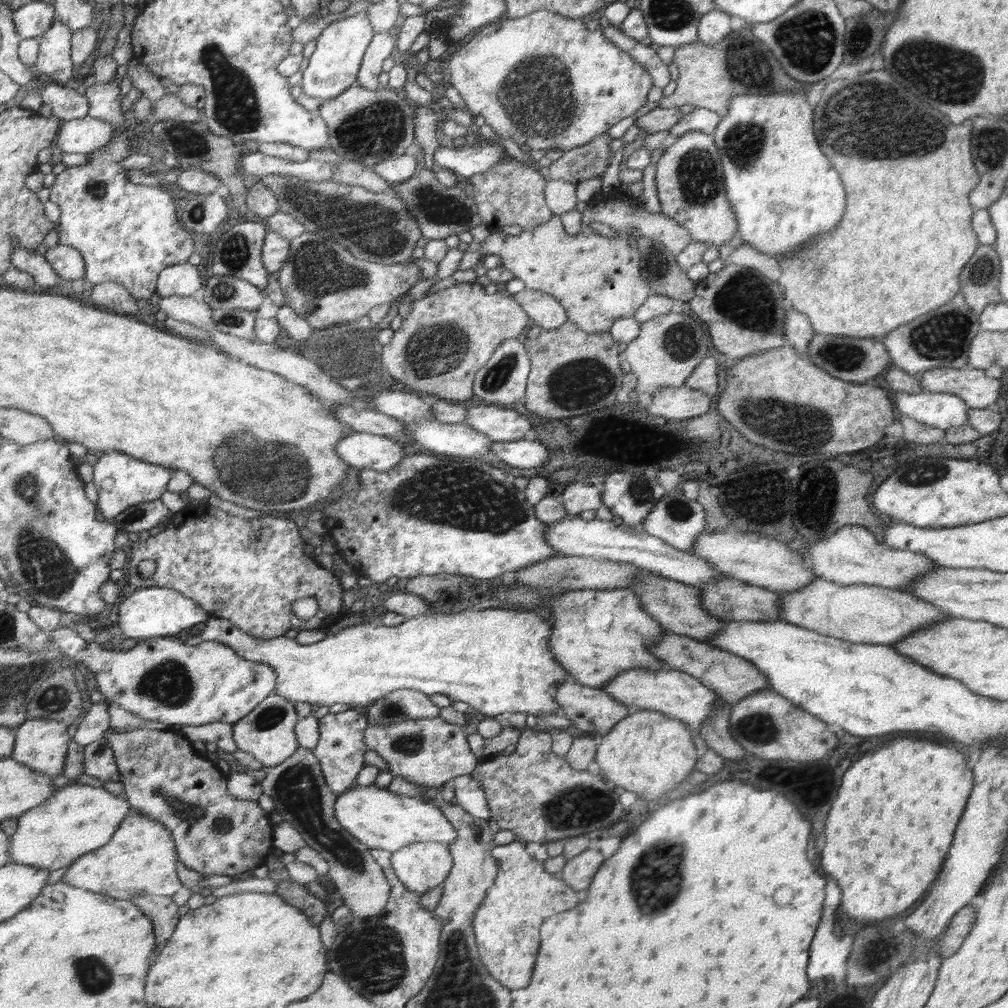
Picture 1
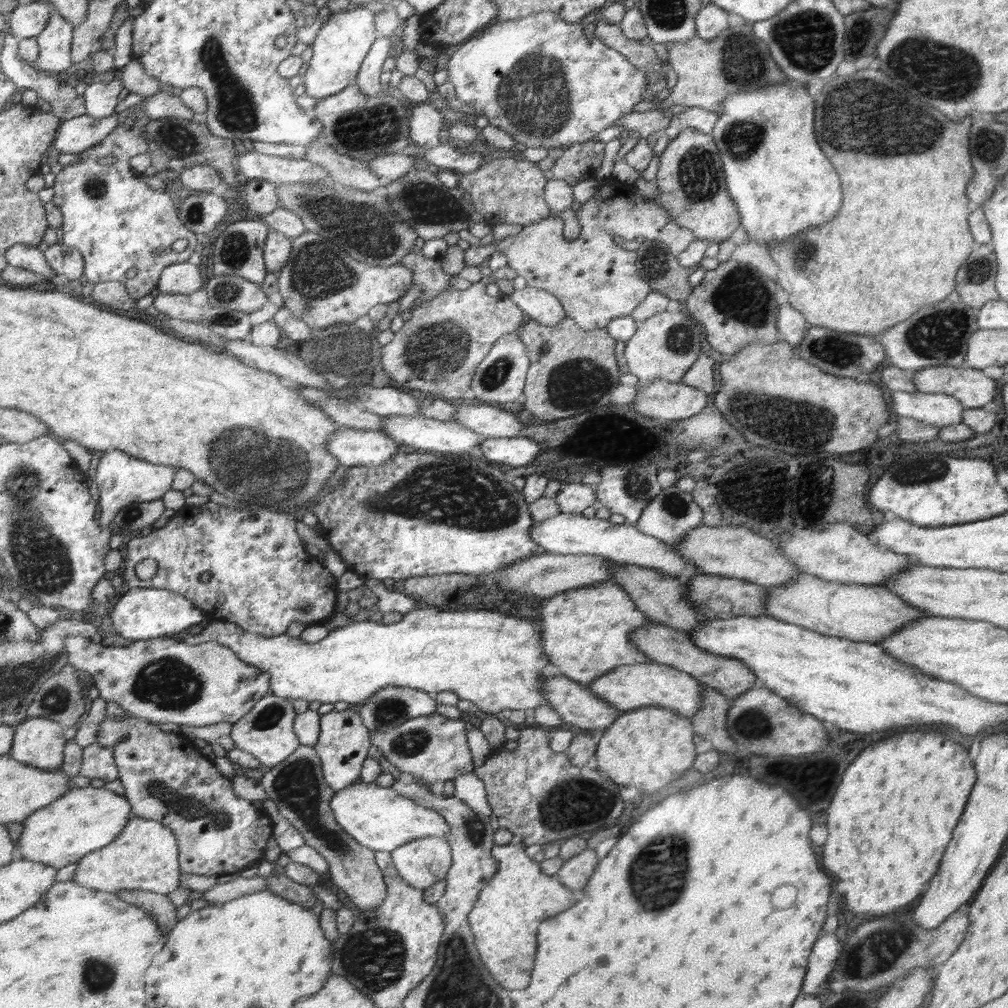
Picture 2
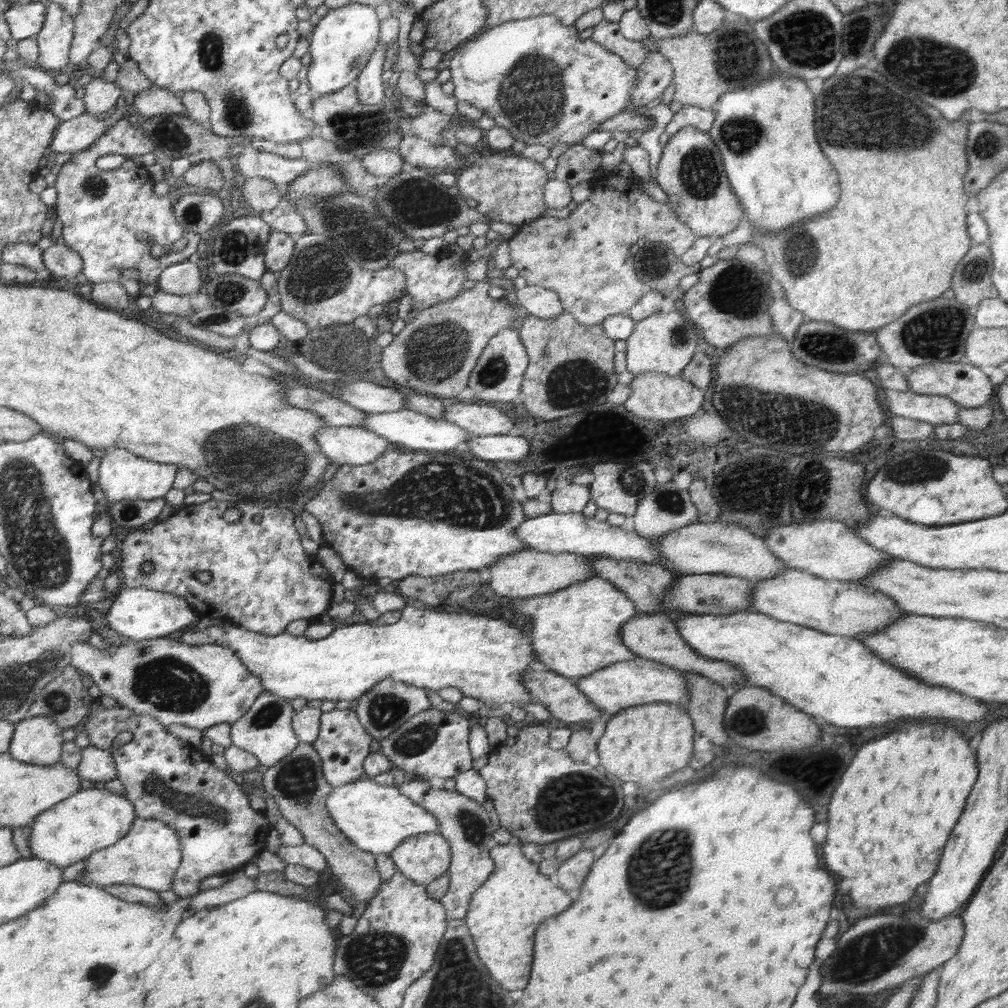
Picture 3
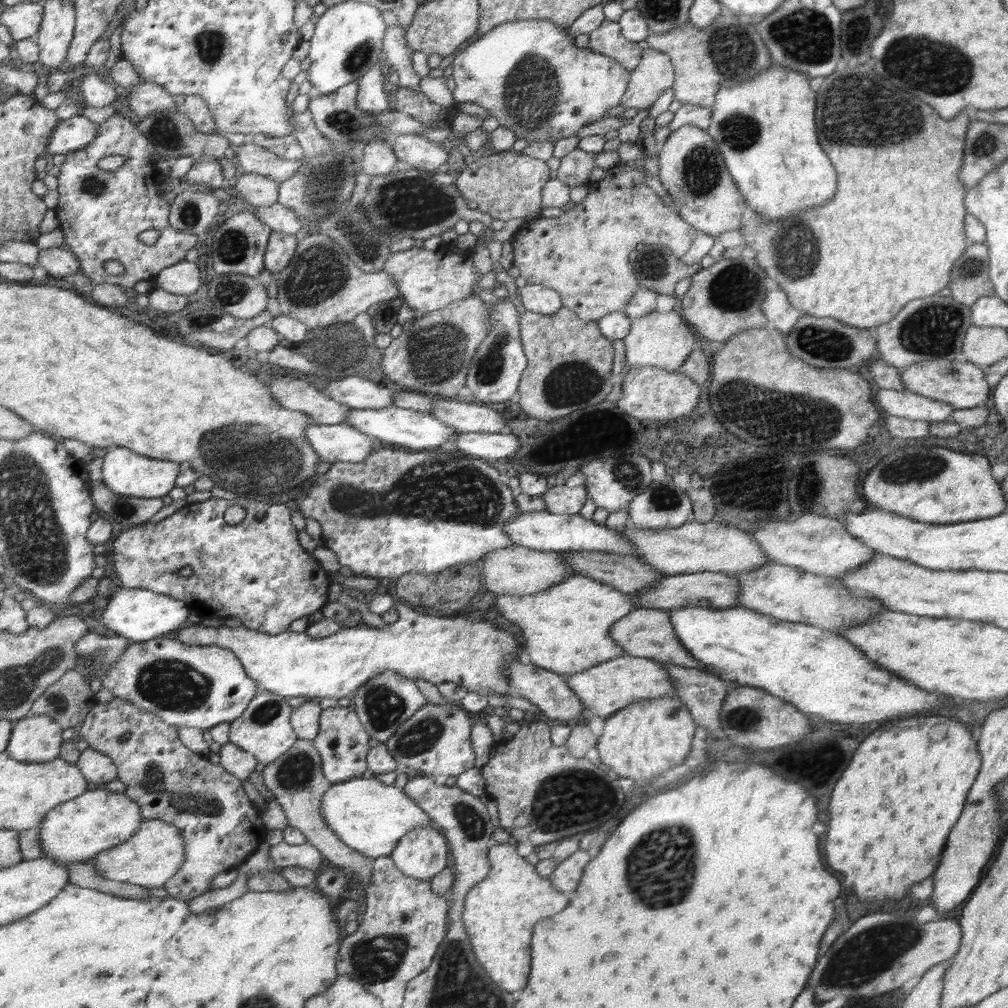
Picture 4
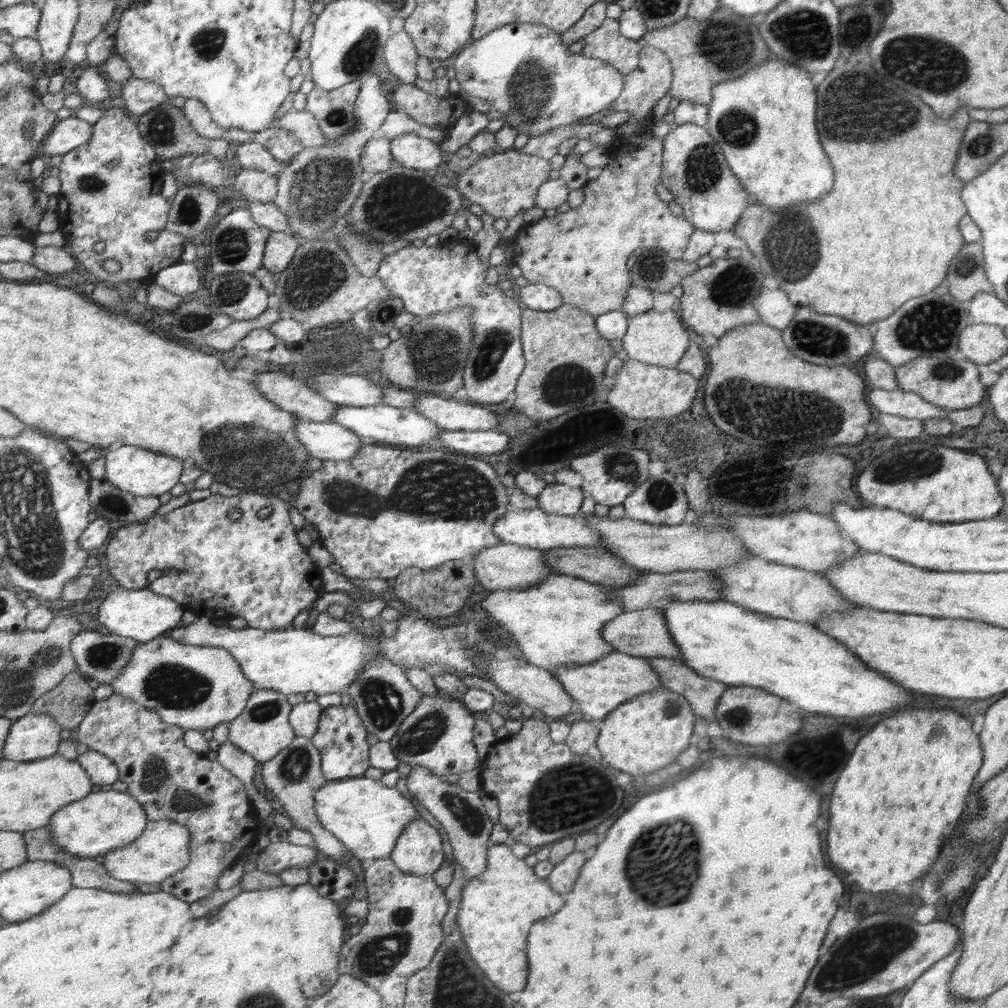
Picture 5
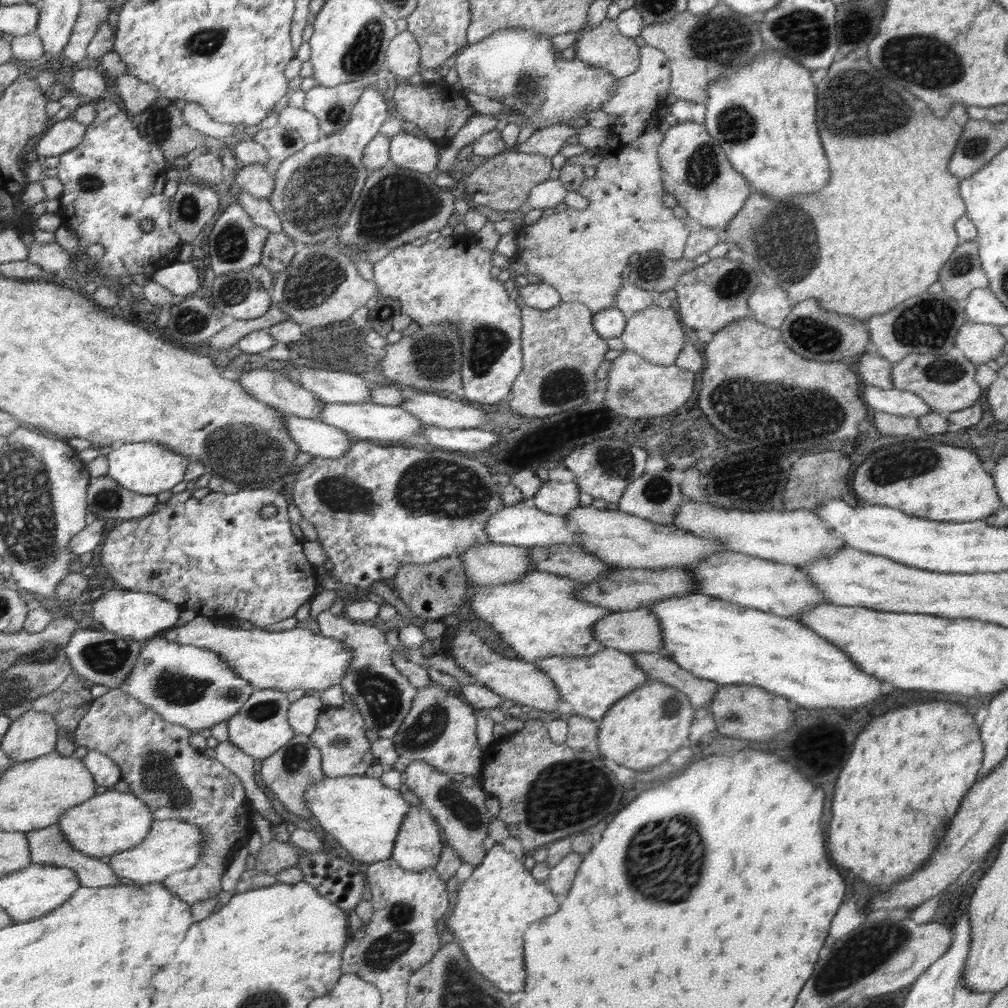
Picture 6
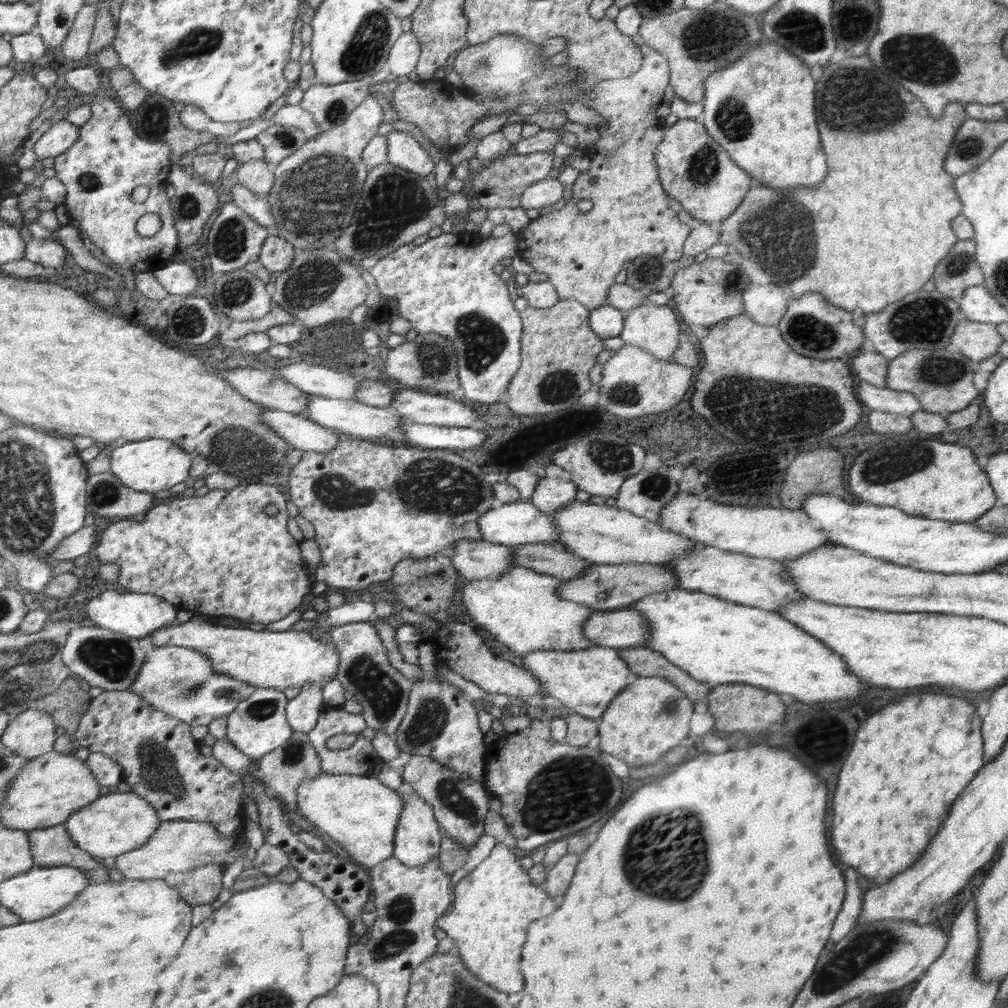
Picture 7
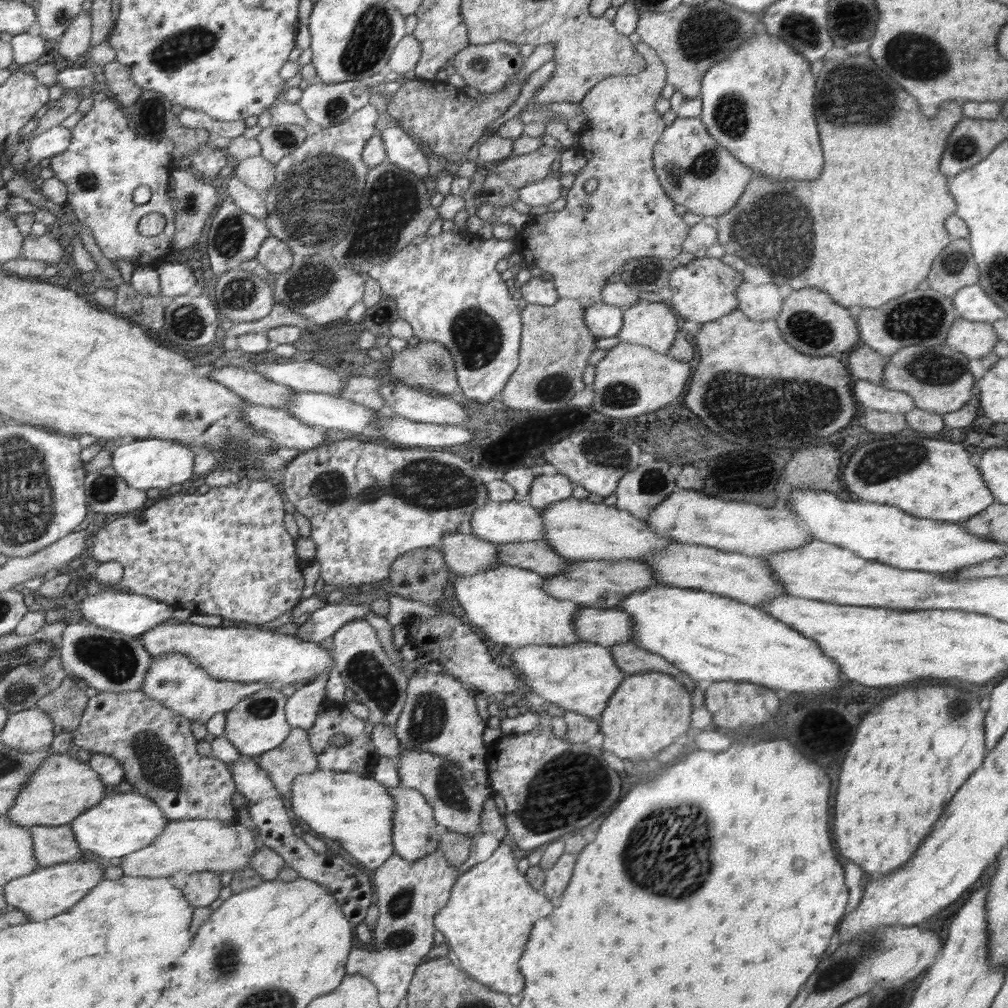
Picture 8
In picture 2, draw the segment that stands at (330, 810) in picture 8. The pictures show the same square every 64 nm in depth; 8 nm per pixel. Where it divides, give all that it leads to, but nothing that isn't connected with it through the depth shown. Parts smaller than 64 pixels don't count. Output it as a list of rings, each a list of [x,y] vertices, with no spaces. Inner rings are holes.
[[[361,782],[343,788],[342,791],[335,791],[330,805],[343,830],[355,837],[364,847],[375,852],[380,850],[391,853],[414,839],[427,836],[445,838],[446,835],[450,835],[450,825],[441,813],[402,796],[392,787],[383,787],[375,782]]]

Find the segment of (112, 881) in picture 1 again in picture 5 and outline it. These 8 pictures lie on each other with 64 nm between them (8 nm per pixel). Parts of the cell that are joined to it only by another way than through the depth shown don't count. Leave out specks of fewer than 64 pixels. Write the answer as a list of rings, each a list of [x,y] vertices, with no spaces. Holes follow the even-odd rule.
[[[173,820],[151,821],[146,832],[130,846],[116,849],[101,858],[109,873],[130,882],[162,884],[182,872],[192,862],[192,829]]]

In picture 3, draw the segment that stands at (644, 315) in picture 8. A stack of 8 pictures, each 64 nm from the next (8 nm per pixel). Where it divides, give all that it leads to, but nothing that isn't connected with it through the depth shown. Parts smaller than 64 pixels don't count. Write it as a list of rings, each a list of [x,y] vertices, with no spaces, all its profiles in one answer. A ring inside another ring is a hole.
[[[660,310],[635,321],[632,334],[625,340],[627,370],[634,375],[659,372],[671,377],[680,376],[695,356],[696,340],[698,336],[694,323],[686,322],[677,310],[668,313]]]

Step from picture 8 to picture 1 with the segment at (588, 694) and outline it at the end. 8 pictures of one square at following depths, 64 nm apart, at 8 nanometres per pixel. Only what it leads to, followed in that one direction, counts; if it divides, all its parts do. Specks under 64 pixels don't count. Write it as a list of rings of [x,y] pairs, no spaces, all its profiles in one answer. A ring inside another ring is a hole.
[[[632,668],[630,671],[624,671],[618,678],[612,679],[602,689],[614,696],[616,700],[626,704],[631,714],[638,711],[661,712],[664,716],[684,721],[696,736],[707,717],[721,709],[719,697],[713,690],[702,685],[697,677],[674,669],[657,671],[647,668]]]

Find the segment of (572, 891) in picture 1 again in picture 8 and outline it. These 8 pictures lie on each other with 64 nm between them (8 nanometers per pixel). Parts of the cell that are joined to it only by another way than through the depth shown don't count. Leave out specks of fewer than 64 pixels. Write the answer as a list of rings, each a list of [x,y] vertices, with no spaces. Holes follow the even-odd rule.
[[[502,843],[484,862],[459,875],[451,900],[435,916],[435,924],[464,972],[496,988],[496,992],[510,995],[524,990],[524,978],[516,962],[526,948],[532,924],[538,918],[546,918],[552,910],[554,906],[548,897],[538,894],[524,874],[516,870],[512,848]]]

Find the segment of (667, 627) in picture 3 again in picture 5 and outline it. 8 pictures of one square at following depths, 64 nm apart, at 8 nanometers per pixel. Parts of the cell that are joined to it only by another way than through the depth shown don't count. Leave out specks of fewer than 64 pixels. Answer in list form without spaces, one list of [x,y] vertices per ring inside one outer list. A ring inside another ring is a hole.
[[[654,607],[628,612],[612,619],[602,630],[602,636],[614,645],[616,651],[637,657],[666,657],[683,662],[682,651],[672,639],[663,609]]]

